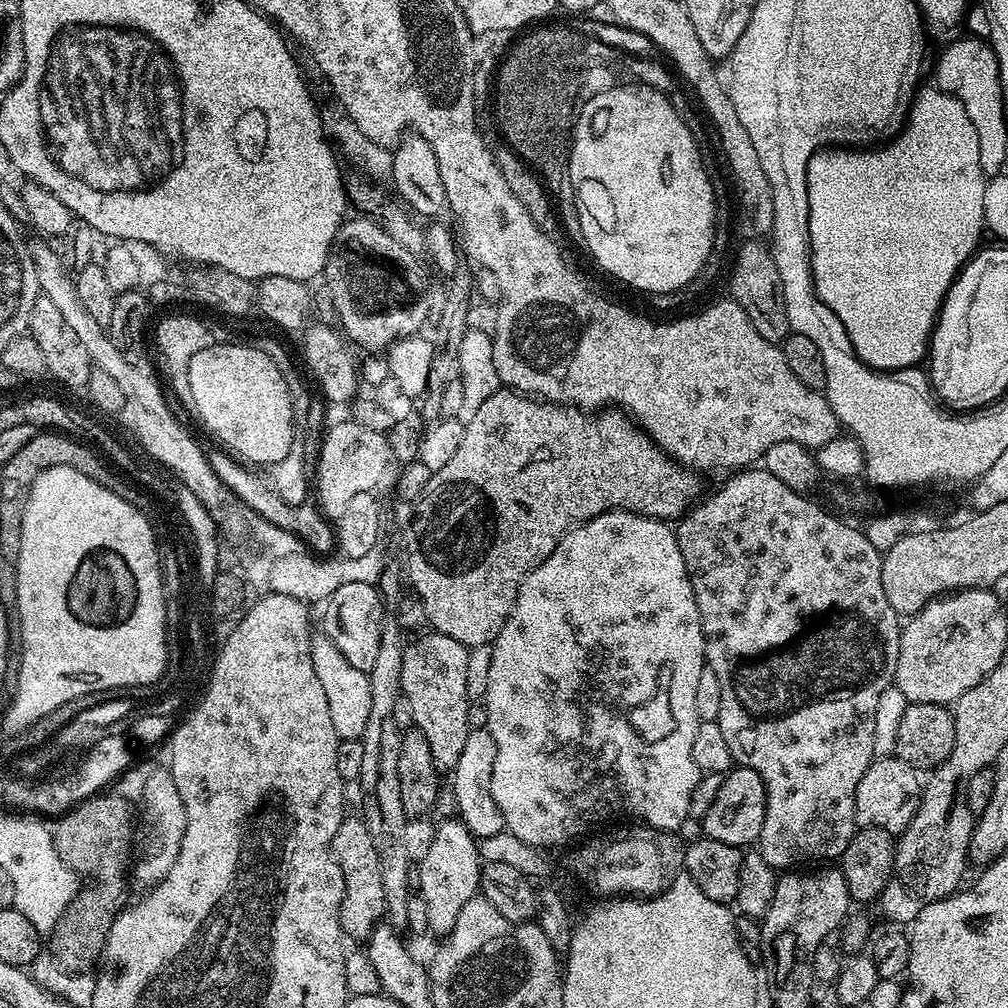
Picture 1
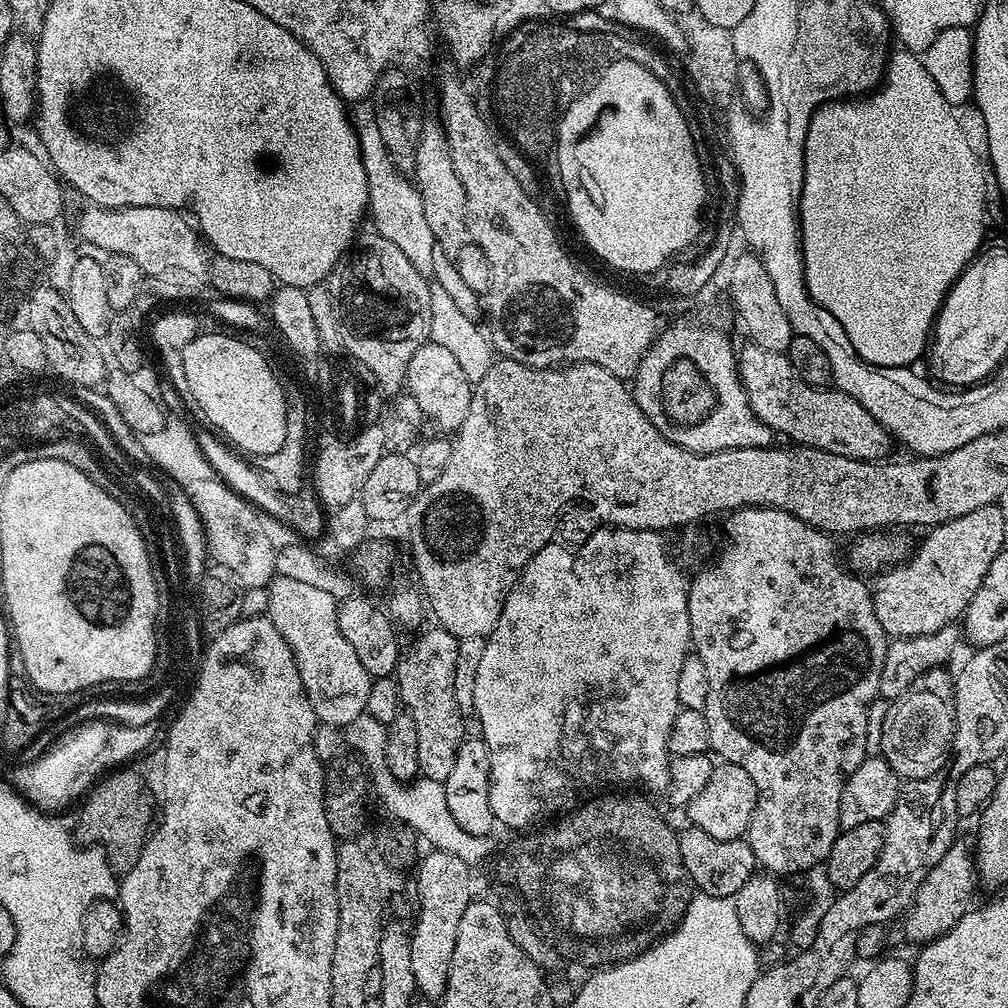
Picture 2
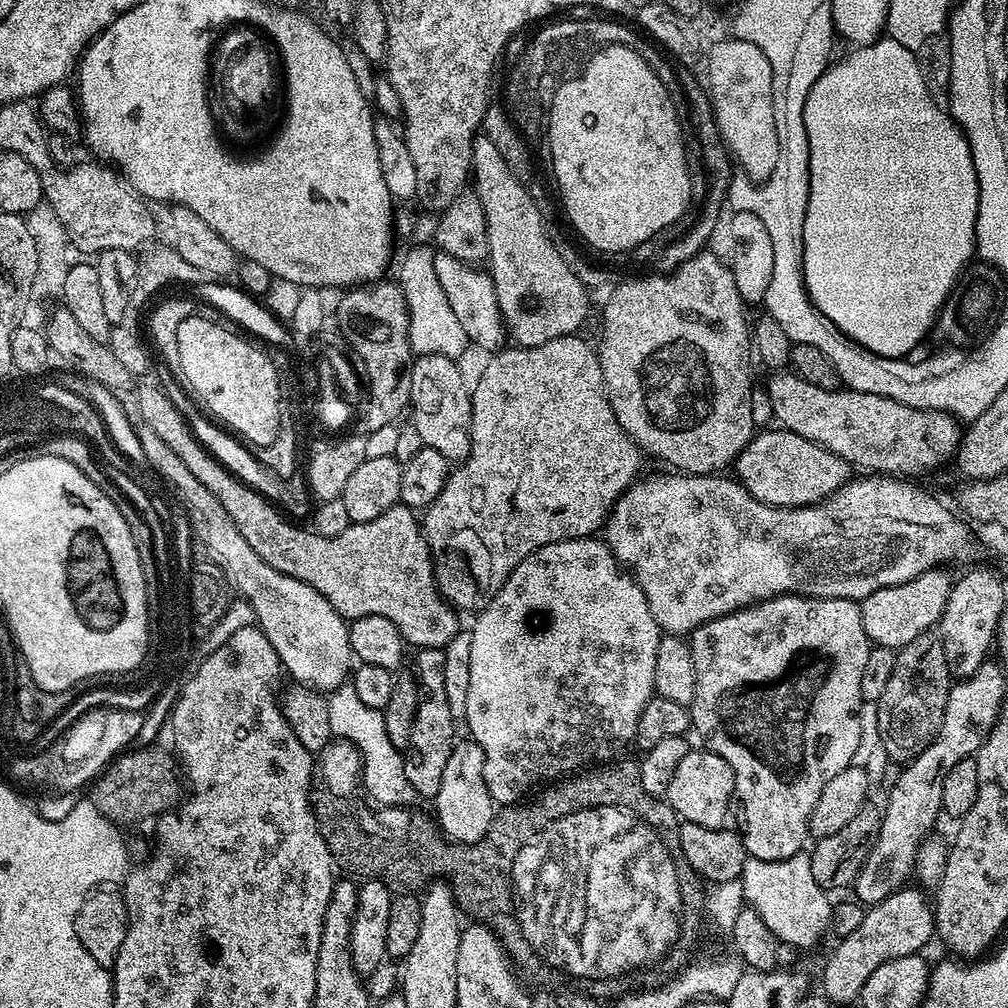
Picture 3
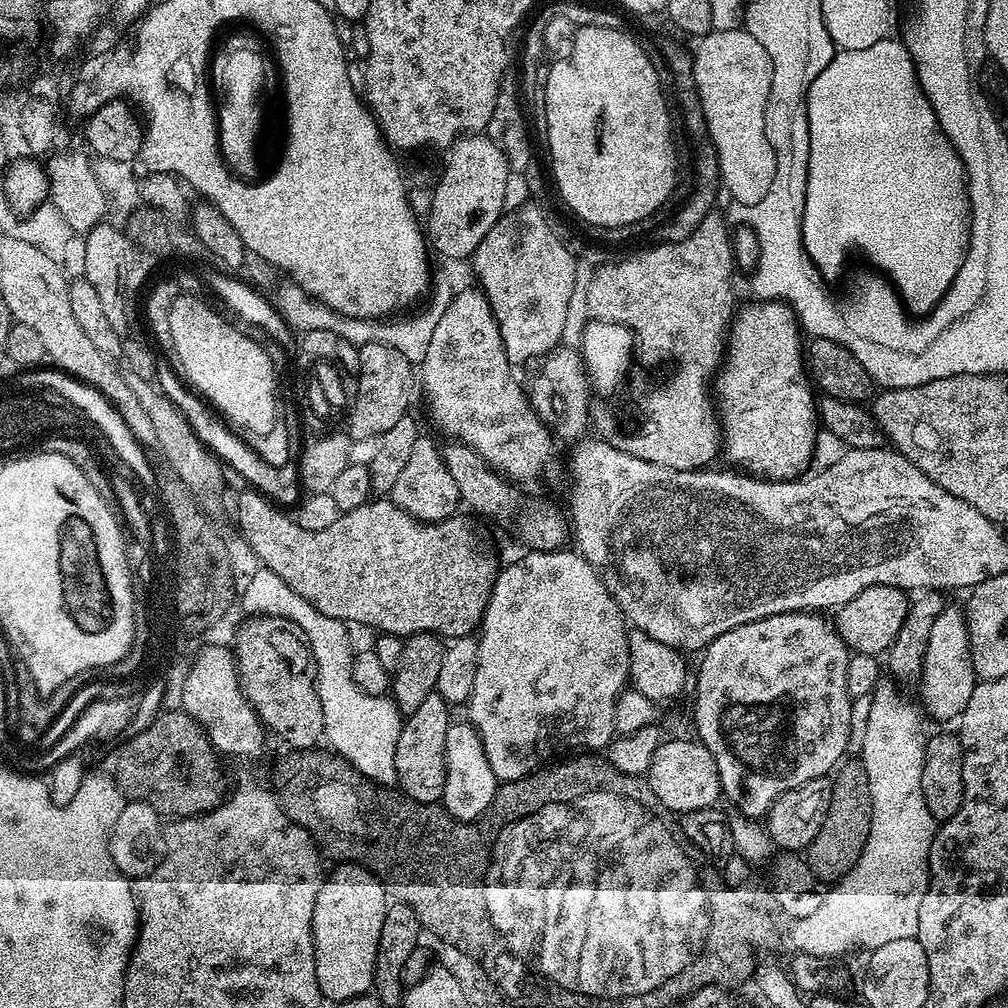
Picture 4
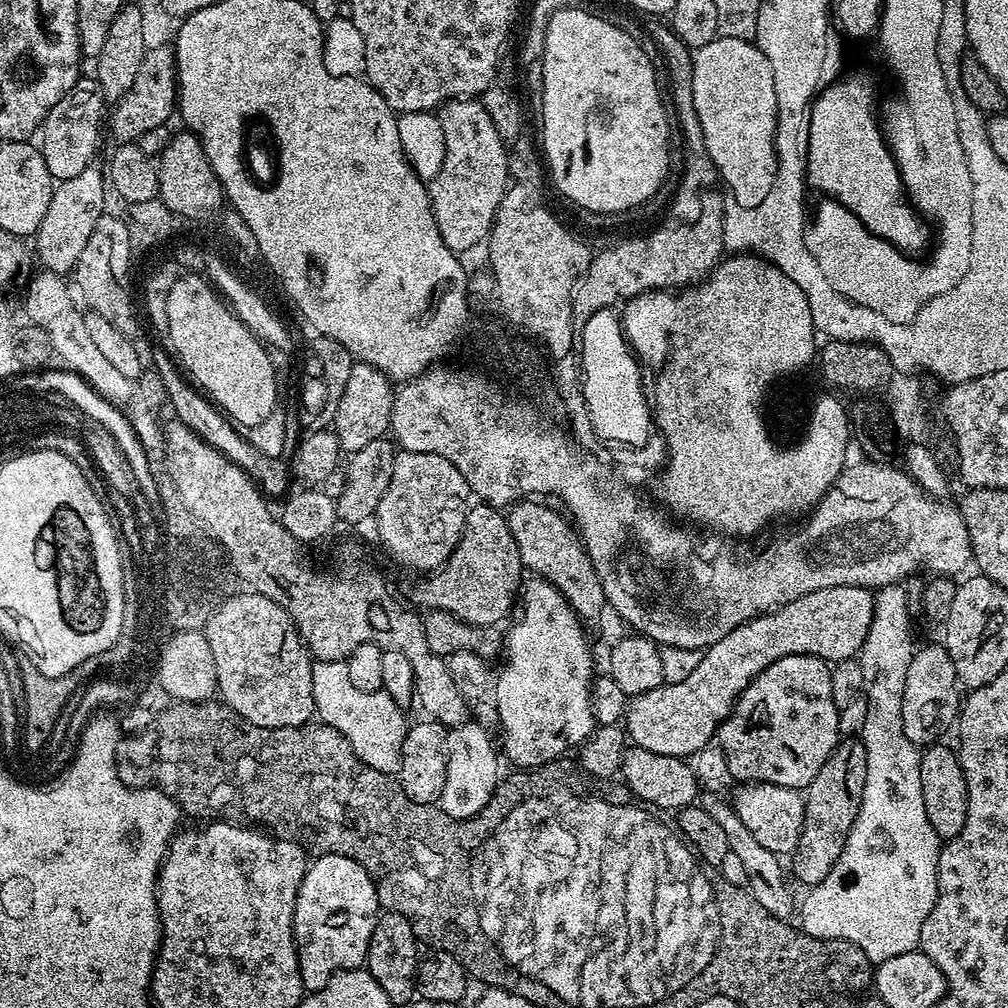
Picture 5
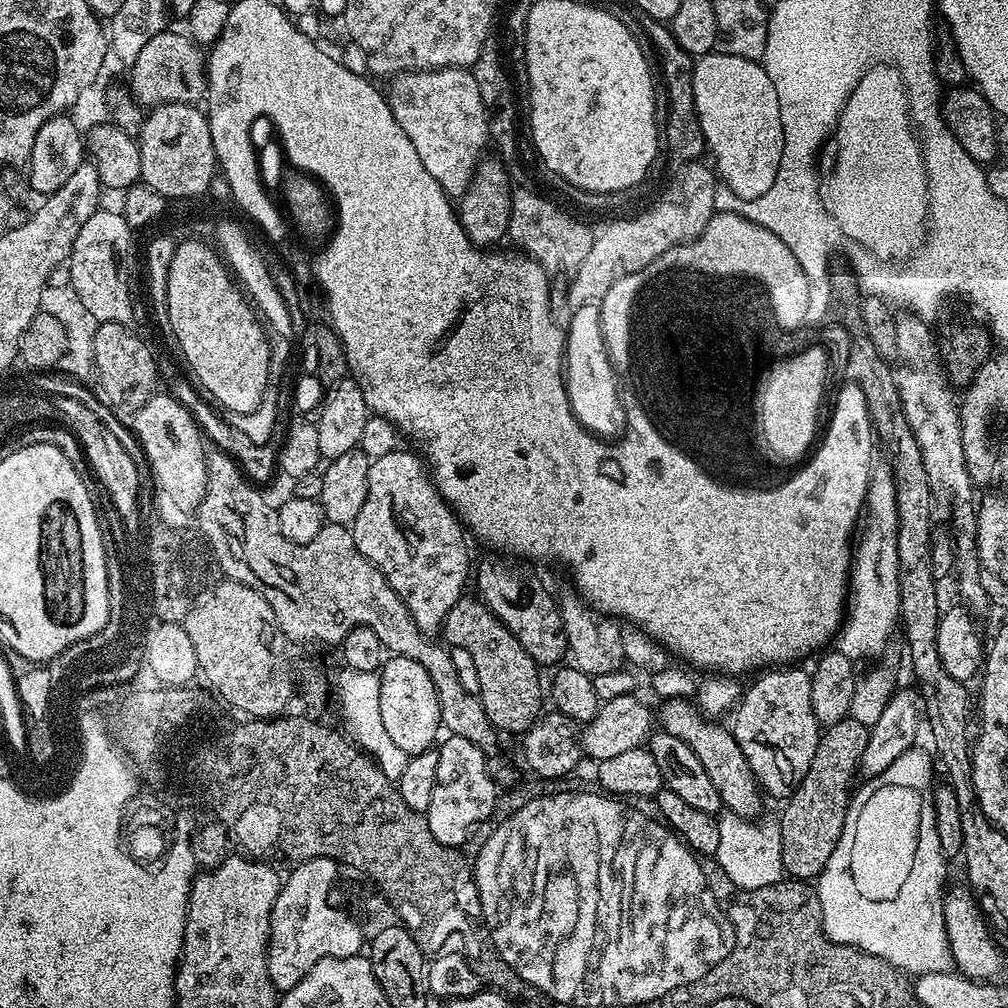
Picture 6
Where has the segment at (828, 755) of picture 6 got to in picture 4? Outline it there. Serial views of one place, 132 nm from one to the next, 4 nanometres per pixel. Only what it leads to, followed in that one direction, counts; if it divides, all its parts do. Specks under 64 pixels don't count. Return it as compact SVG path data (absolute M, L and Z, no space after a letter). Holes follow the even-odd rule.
M841 763L835 773L826 822L822 822L822 830L818 830L818 838L814 838L814 842L806 850L806 859L808 865L812 867L812 873L816 875L817 880L828 886L841 880L856 865L866 846L866 838L870 834L872 821L870 778L866 778L863 763L848 763Z

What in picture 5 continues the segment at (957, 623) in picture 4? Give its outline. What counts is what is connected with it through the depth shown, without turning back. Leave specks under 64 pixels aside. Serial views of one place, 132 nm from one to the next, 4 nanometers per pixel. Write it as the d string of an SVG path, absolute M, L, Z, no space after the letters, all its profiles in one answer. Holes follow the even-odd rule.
M943 643L928 644L925 648L917 647L912 653L912 660L906 670L906 682L902 690L902 730L911 744L927 746L939 741L948 727L955 725L962 707L962 692L958 687L954 662L950 662L950 654Z

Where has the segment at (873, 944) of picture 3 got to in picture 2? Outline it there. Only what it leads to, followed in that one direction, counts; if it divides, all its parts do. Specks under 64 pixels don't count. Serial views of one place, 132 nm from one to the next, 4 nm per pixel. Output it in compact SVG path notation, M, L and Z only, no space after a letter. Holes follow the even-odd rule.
M957 838L942 854L942 862L926 874L922 886L918 886L916 897L912 900L912 906L903 917L904 932L912 940L917 940L917 945L923 946L930 940L938 939L946 934L963 918L973 907L972 895L978 889L978 877L976 875L976 862L974 848L963 838Z

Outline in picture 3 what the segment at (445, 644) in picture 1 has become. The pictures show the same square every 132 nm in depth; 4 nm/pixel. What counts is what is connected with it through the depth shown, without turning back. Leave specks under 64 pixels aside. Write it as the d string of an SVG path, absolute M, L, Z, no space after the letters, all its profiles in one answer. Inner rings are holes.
M421 648L415 653L416 669L420 691L420 705L414 714L414 731L410 734L410 742L403 749L404 769L410 786L414 786L417 797L434 798L438 794L438 786L442 786L442 774L446 771L446 761L450 759L450 750L457 743L457 721L450 714L450 706L446 703L446 690L442 690L442 673L446 670L446 654L442 648Z

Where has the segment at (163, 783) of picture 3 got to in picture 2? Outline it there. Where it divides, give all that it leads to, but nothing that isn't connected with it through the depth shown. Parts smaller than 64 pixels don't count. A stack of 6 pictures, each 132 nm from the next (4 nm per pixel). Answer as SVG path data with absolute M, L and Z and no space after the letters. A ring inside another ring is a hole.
M116 770L113 771L111 774L105 775L103 779L101 779L99 783L97 783L95 787L93 787L91 791L89 791L87 795L83 797L82 803L84 802L84 805L82 805L80 808L81 834L84 835L86 839L88 839L85 841L87 841L89 845L99 846L99 848L102 849L102 851L106 854L106 858L108 859L108 865L112 868L112 871L117 874L129 872L129 870L131 870L131 868L136 865L136 863L138 862L138 858L140 857L140 855L142 854L142 850L144 849L144 841L148 839L150 835L150 829L153 827L154 824L154 812L152 816L152 796L150 793L148 793L147 786L144 785L143 782L140 781L134 773L120 771L124 770Z

